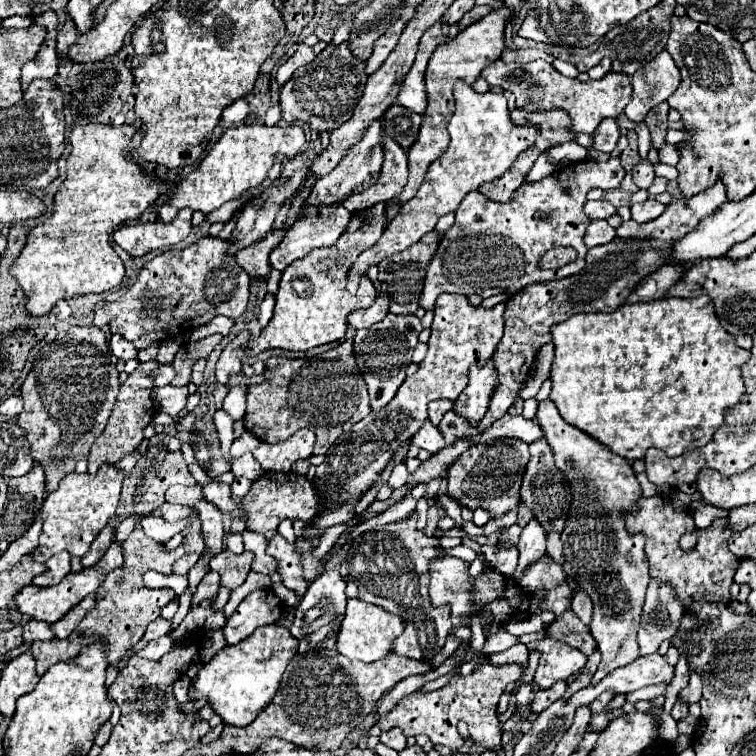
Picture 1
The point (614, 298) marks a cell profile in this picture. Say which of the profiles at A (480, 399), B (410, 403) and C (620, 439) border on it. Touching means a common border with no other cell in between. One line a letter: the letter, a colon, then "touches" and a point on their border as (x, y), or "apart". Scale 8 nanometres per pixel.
A: touches (493, 390)
B: touches (503, 331)
C: touches (582, 313)

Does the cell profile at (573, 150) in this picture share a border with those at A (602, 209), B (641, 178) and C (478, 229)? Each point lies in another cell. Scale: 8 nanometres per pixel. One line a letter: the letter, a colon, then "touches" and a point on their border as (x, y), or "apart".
A: apart
B: apart
C: touches (578, 160)

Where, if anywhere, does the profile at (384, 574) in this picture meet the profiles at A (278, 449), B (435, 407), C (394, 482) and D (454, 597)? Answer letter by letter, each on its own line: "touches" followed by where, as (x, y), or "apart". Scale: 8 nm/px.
A: apart
B: apart
C: apart
D: touches (444, 603)

